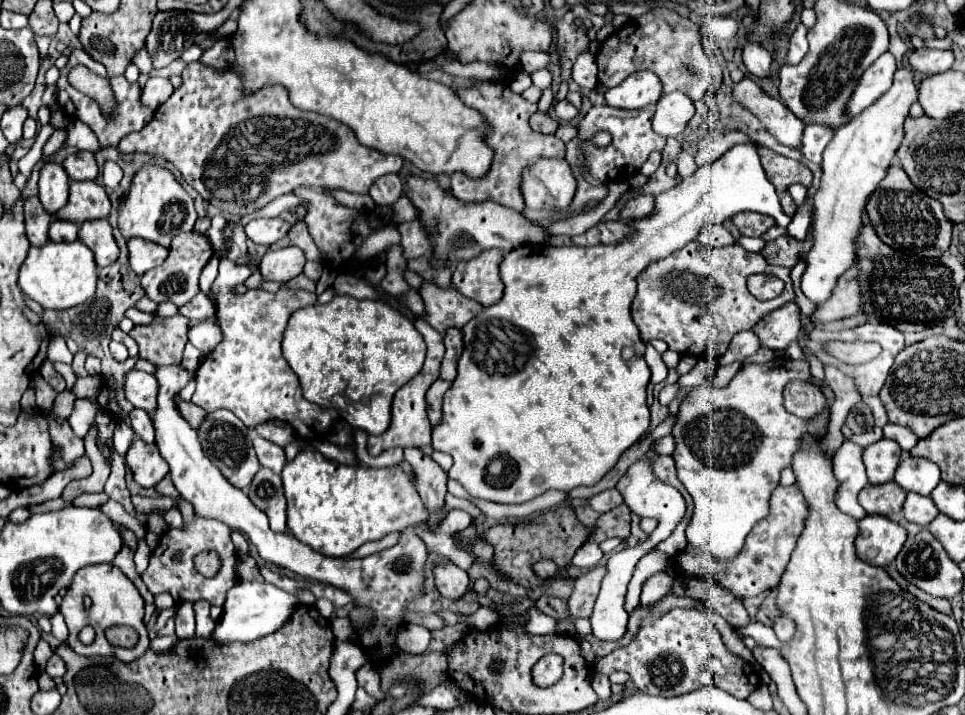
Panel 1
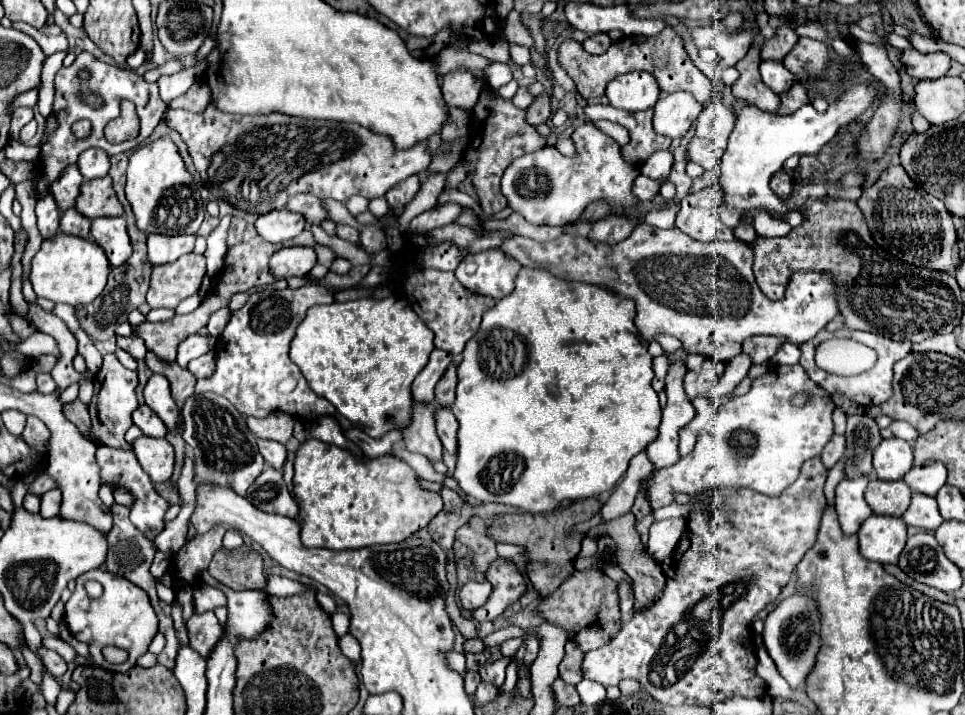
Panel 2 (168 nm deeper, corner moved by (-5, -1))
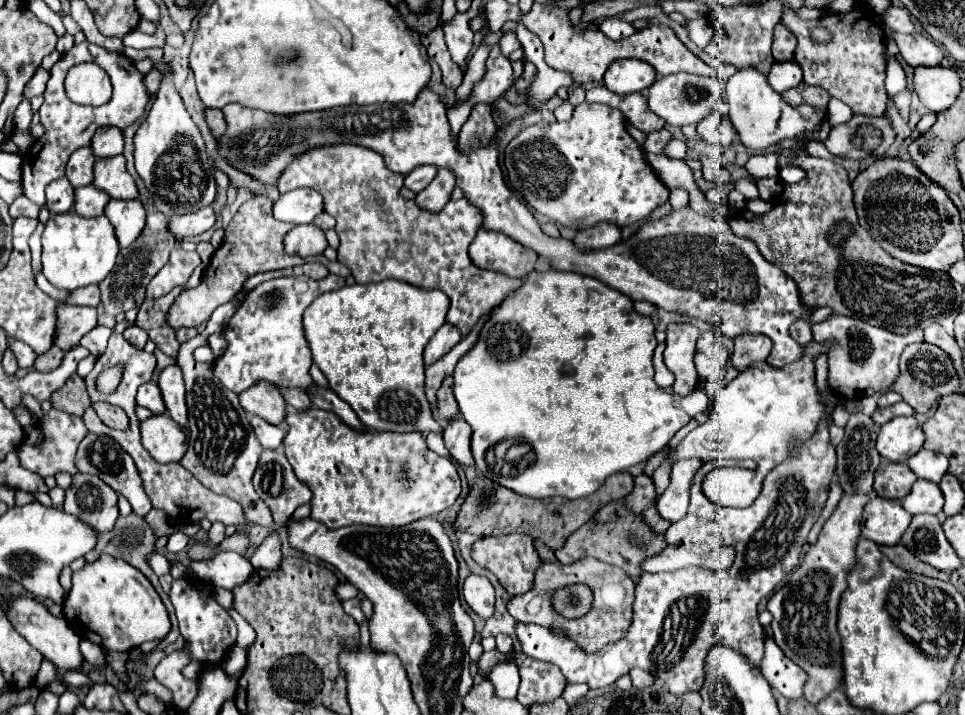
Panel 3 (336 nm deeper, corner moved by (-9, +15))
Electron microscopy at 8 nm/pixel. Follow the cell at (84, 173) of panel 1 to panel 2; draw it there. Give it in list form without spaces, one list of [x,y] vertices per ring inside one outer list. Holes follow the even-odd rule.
[[[88,148],[80,154],[78,158],[78,168],[82,172],[82,176],[86,180],[92,180],[92,178],[102,178],[108,174],[110,170],[110,158],[104,150],[100,148]]]

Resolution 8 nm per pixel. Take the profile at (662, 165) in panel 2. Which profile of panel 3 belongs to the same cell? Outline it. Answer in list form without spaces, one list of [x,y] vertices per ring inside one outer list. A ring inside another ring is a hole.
[[[664,128],[664,130],[658,130],[658,132],[650,132],[648,134],[648,140],[646,140],[646,150],[652,152],[652,154],[660,154],[664,156],[664,148],[666,144],[672,140],[672,134]]]

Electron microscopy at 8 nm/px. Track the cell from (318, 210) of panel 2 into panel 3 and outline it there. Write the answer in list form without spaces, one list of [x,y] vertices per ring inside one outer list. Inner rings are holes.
[[[336,144],[316,148],[298,156],[298,160],[294,160],[280,176],[278,190],[280,194],[284,194],[296,188],[312,188],[322,194],[324,210],[336,218],[335,231],[340,239],[338,262],[350,268],[358,284],[382,282],[394,278],[422,290],[442,290],[450,298],[450,310],[446,322],[456,324],[460,334],[468,336],[474,324],[482,316],[486,316],[486,312],[492,312],[512,290],[516,290],[518,284],[522,284],[522,280],[498,272],[480,270],[470,262],[466,250],[472,242],[472,236],[478,232],[482,224],[482,214],[478,208],[474,208],[466,198],[462,198],[462,200],[450,200],[440,214],[432,214],[424,208],[418,208],[414,200],[406,200],[400,196],[402,180],[404,180],[402,174],[386,170],[386,166],[382,164],[382,156],[378,156],[378,152],[354,144]]]

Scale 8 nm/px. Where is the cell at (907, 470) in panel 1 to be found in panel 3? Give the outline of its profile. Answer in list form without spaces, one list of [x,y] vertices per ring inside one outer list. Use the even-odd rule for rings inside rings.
[[[920,450],[916,452],[910,460],[908,460],[908,466],[912,468],[912,472],[918,476],[918,478],[924,478],[924,480],[932,480],[932,482],[940,482],[942,476],[946,474],[946,468],[948,468],[948,460],[942,456],[942,454],[936,454],[936,452],[930,452],[930,450]]]

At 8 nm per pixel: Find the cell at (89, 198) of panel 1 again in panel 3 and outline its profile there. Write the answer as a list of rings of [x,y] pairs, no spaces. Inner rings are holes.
[[[124,156],[96,160],[92,186],[106,192],[110,198],[118,198],[118,200],[138,198],[136,184],[134,184],[132,176],[126,172]]]

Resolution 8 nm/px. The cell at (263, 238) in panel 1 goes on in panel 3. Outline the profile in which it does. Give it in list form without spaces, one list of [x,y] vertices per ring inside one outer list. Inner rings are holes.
[[[300,188],[282,194],[274,202],[274,218],[290,224],[310,224],[322,212],[322,196],[316,190]]]

